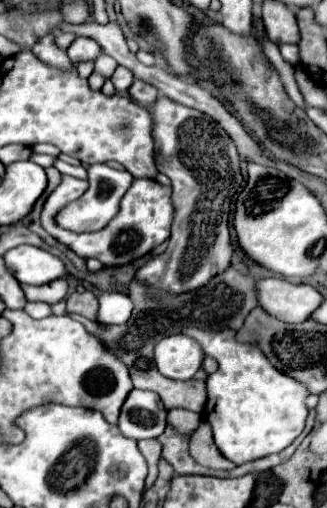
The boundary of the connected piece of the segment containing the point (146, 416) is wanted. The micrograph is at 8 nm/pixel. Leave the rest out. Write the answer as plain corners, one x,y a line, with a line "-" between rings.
132,389
120,409
118,429
124,437
156,439
166,429
166,409
152,391

